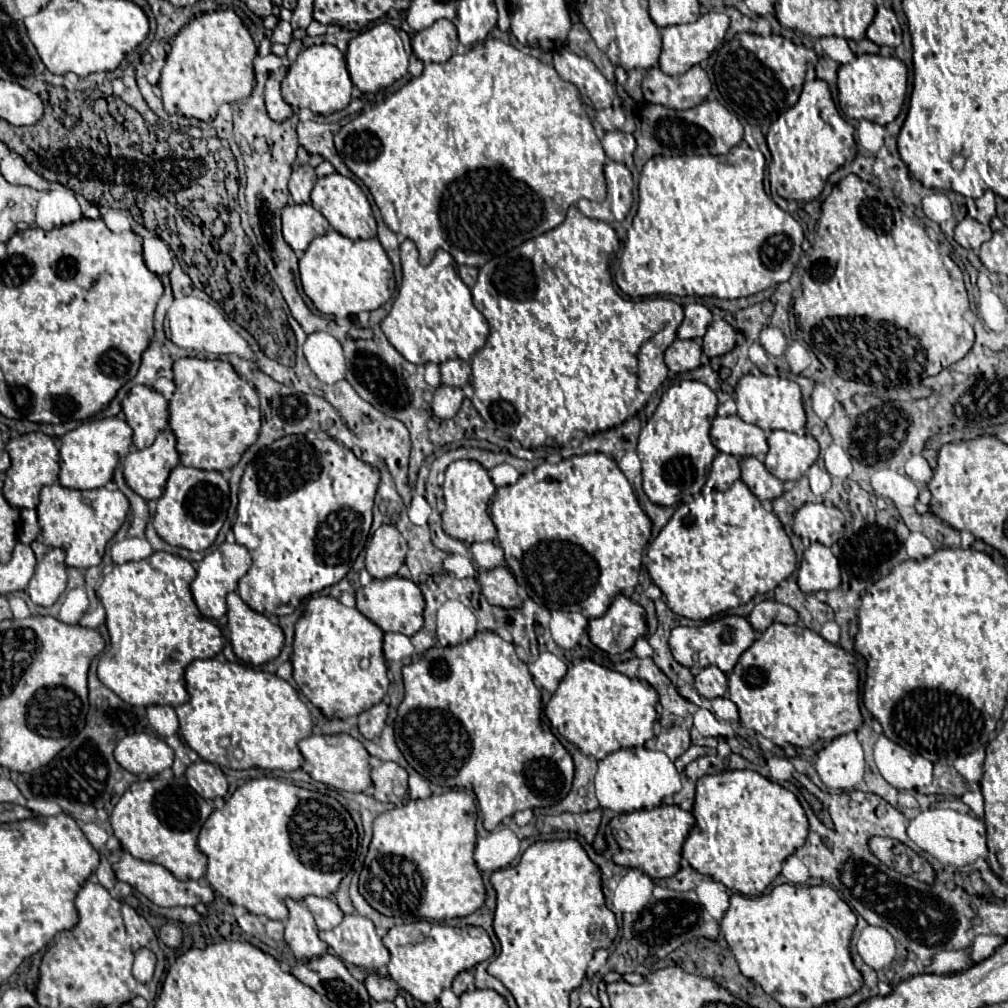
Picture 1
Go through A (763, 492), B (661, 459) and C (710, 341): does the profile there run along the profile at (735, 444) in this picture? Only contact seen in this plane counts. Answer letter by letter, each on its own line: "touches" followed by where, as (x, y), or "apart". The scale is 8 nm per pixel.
A: touches (750, 455)
B: touches (710, 437)
C: apart

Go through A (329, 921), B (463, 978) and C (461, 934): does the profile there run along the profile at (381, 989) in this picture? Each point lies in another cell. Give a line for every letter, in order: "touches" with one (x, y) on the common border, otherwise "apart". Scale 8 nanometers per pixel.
A: apart
B: apart
C: touches (392, 978)

